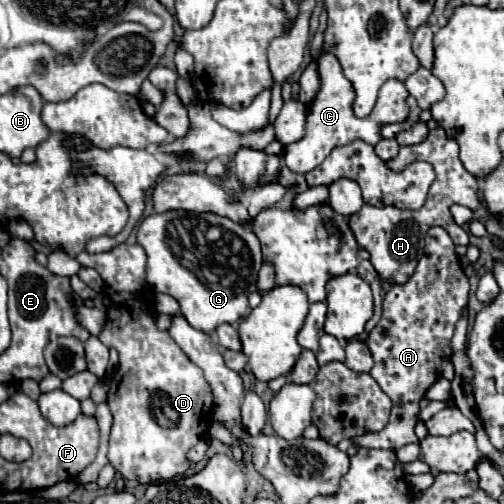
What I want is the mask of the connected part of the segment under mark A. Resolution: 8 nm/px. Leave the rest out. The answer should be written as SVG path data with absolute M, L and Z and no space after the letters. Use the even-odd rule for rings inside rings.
M431 228L425 242L425 256L419 260L415 274L405 284L395 284L387 292L383 316L367 338L367 346L375 360L369 374L393 400L393 408L387 428L353 440L363 448L399 450L409 442L419 442L415 434L415 426L419 424L419 402L437 382L443 366L451 358L455 324L463 316L463 308L469 300L469 280L459 264L449 234L443 228Z

